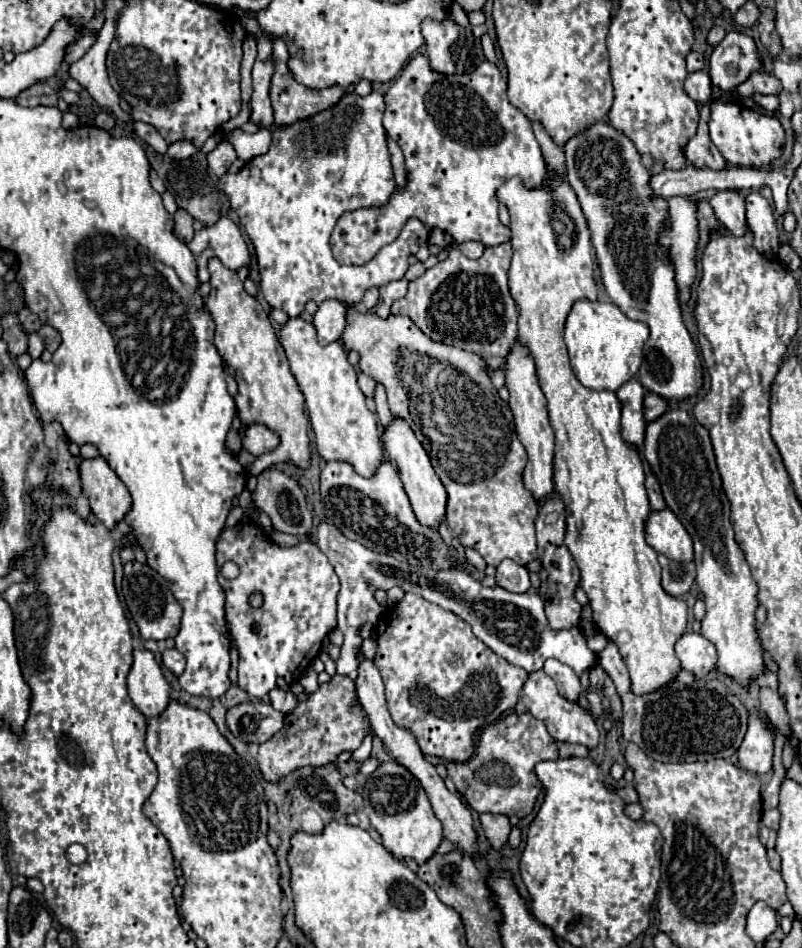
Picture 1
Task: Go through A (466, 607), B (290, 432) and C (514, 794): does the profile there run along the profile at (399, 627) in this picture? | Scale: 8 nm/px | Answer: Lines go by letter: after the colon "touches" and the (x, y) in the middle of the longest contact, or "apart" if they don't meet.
A: touches (471, 630)
B: apart
C: touches (476, 738)

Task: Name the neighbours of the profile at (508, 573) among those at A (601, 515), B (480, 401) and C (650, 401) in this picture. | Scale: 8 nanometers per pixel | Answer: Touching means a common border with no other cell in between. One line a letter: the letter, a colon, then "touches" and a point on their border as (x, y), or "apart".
A: apart
B: touches (511, 560)
C: apart

